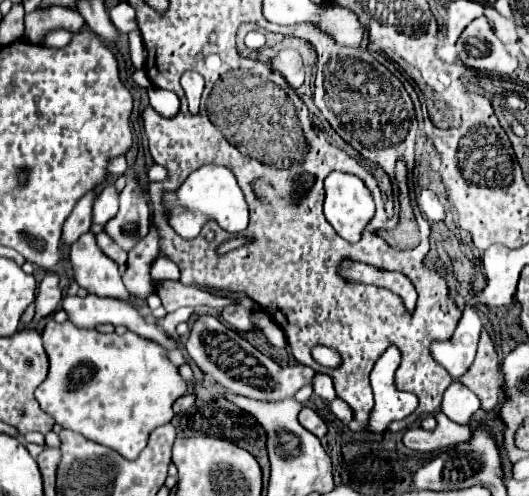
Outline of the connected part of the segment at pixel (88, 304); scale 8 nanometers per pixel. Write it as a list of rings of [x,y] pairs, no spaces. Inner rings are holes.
[[[88,294],[84,298],[80,296],[66,296],[62,300],[62,308],[68,312],[68,318],[80,326],[80,328],[96,328],[98,324],[110,323],[117,326],[124,326],[127,330],[136,332],[144,338],[150,338],[150,340],[156,340],[158,344],[162,344],[164,348],[172,350],[172,348],[178,348],[178,340],[164,334],[164,330],[160,330],[154,322],[146,322],[138,312],[136,308],[130,304],[130,302],[124,302],[124,300],[118,300],[118,298],[100,298],[100,296],[94,296],[94,294]]]

